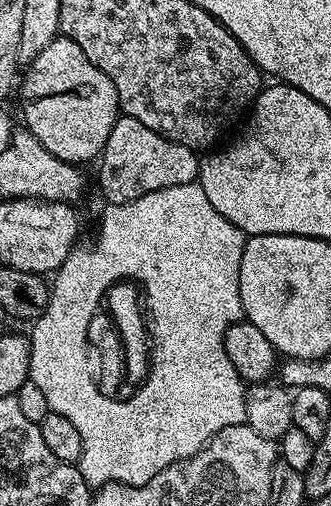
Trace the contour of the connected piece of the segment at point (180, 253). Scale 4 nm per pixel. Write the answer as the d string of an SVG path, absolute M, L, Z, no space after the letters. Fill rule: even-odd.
M200 182L187 185L171 185L171 189L159 189L155 193L147 193L143 197L135 197L135 201L111 203L104 208L101 215L101 228L97 231L97 240L93 247L78 246L70 251L63 265L57 268L51 279L49 300L40 315L32 324L33 335L29 341L29 379L47 397L50 412L62 415L71 421L75 433L79 433L79 441L83 445L80 468L81 476L89 482L90 488L100 489L107 483L120 483L123 487L145 487L155 473L167 469L167 465L183 461L204 447L210 439L231 425L245 422L246 384L241 374L231 365L231 357L227 357L225 348L225 331L233 323L242 322L243 312L239 297L239 265L243 261L246 234L240 231L211 201L207 201L207 193L203 193ZM96 323L106 323L117 349L117 373L111 387L107 387L109 369L105 361L105 351L95 339Z

